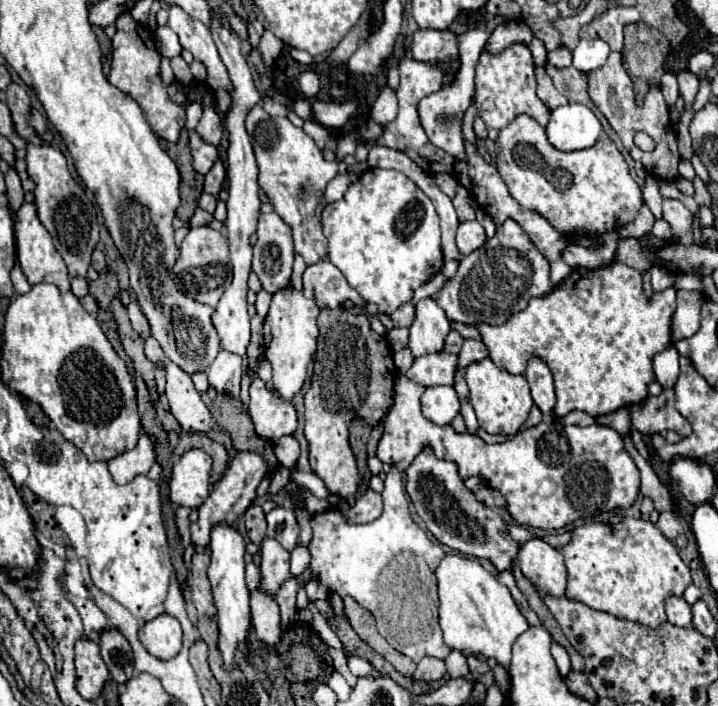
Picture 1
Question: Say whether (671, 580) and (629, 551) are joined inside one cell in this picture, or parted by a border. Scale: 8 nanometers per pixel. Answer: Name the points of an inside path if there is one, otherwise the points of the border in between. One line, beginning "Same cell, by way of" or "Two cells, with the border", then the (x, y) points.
Same cell, by way of (667, 576)

